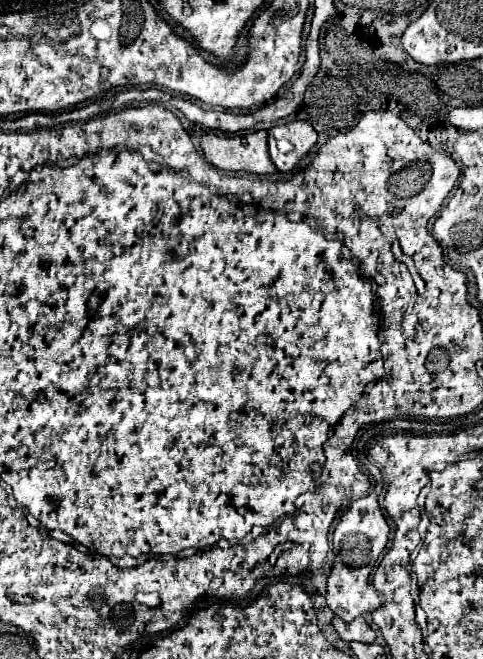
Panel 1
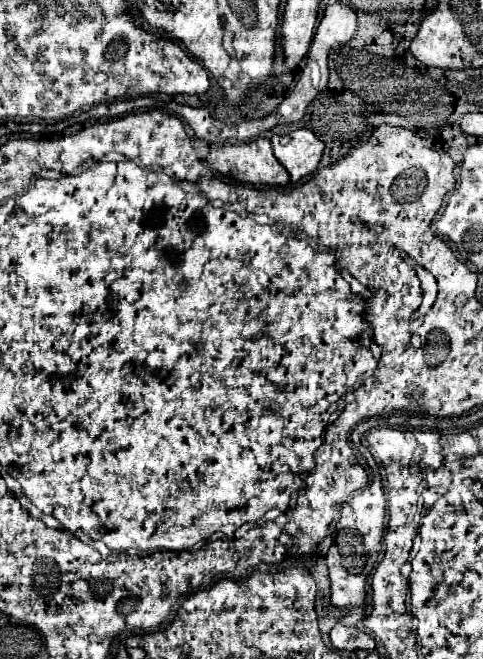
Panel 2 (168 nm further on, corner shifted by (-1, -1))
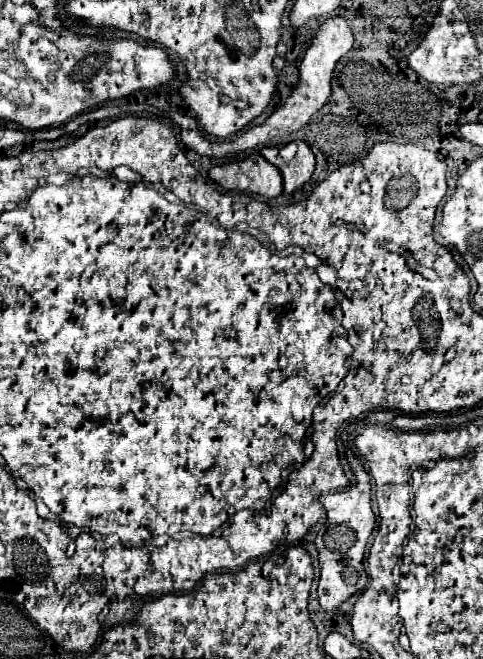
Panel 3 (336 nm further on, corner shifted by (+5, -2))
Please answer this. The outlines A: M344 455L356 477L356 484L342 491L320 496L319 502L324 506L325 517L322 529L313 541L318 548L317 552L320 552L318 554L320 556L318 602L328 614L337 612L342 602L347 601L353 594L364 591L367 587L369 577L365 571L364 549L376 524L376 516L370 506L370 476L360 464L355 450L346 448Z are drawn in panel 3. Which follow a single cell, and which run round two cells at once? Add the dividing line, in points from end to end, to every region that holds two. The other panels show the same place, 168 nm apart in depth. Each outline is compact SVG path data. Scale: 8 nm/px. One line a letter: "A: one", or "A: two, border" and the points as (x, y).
A: one

